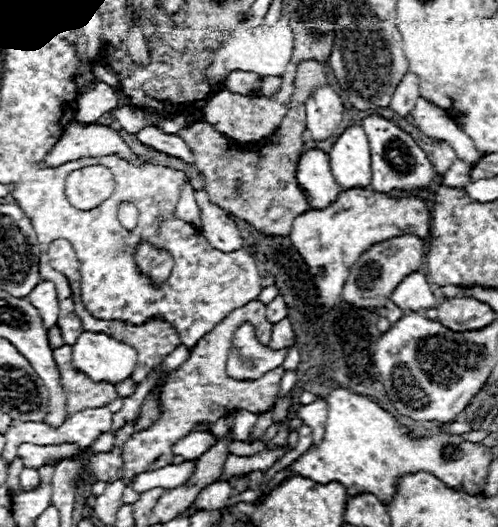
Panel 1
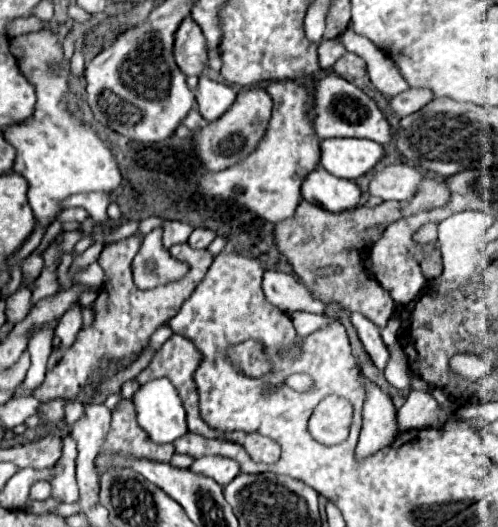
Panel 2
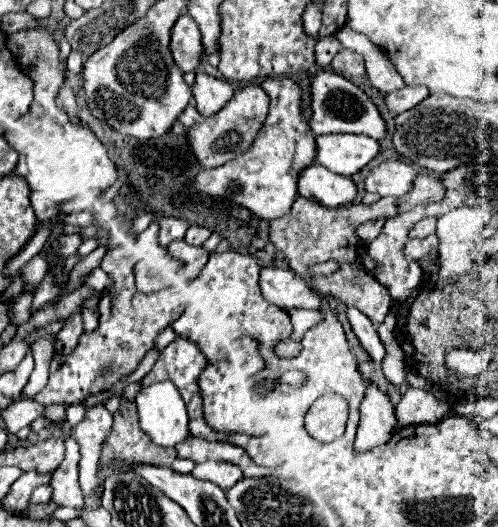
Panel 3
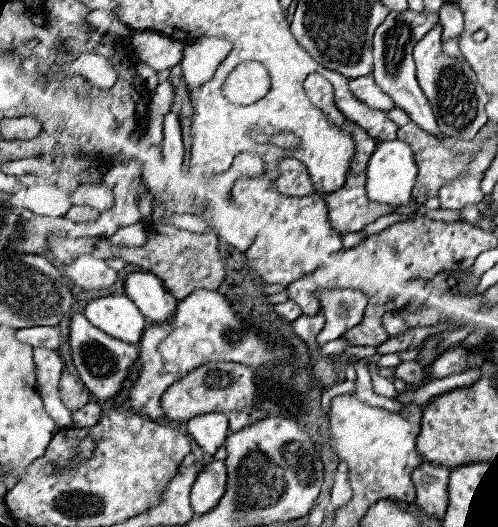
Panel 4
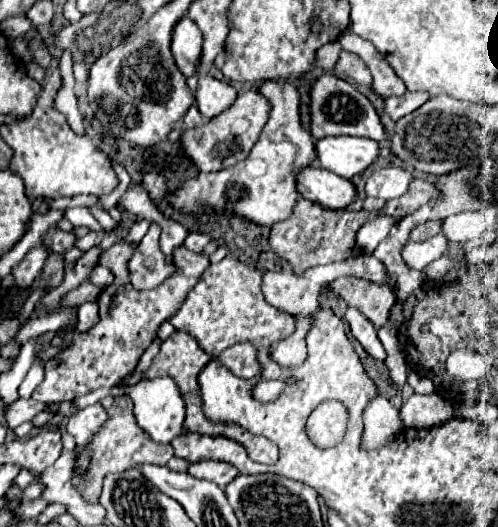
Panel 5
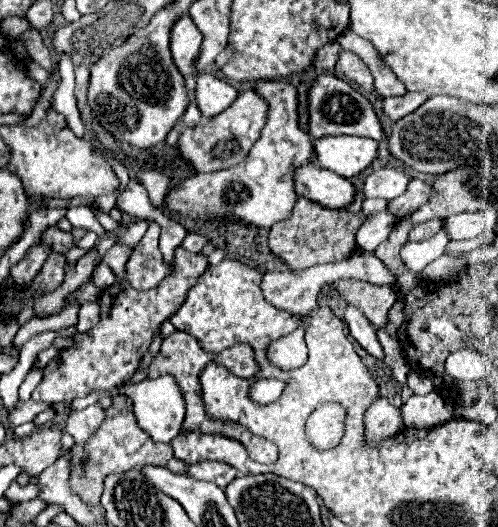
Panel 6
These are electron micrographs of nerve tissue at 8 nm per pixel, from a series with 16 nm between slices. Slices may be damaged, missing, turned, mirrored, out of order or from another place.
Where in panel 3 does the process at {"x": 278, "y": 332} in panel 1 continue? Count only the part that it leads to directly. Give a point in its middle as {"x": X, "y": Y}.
{"x": 170, "y": 229}

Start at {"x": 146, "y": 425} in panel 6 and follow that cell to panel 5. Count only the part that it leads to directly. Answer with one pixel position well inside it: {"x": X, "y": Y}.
{"x": 159, "y": 406}

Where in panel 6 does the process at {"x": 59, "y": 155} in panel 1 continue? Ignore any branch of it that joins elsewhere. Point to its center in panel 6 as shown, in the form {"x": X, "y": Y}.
{"x": 382, "y": 421}

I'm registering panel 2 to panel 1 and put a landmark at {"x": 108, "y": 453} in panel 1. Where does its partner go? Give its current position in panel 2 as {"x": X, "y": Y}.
{"x": 65, "y": 410}

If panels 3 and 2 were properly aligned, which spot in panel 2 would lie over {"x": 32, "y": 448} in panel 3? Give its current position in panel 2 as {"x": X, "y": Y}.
{"x": 29, "y": 444}

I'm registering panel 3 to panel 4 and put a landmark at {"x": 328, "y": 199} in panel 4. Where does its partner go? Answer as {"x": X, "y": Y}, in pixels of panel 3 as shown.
{"x": 206, "y": 361}

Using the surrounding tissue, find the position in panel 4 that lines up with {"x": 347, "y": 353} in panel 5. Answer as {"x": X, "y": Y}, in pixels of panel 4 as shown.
{"x": 198, "y": 137}

